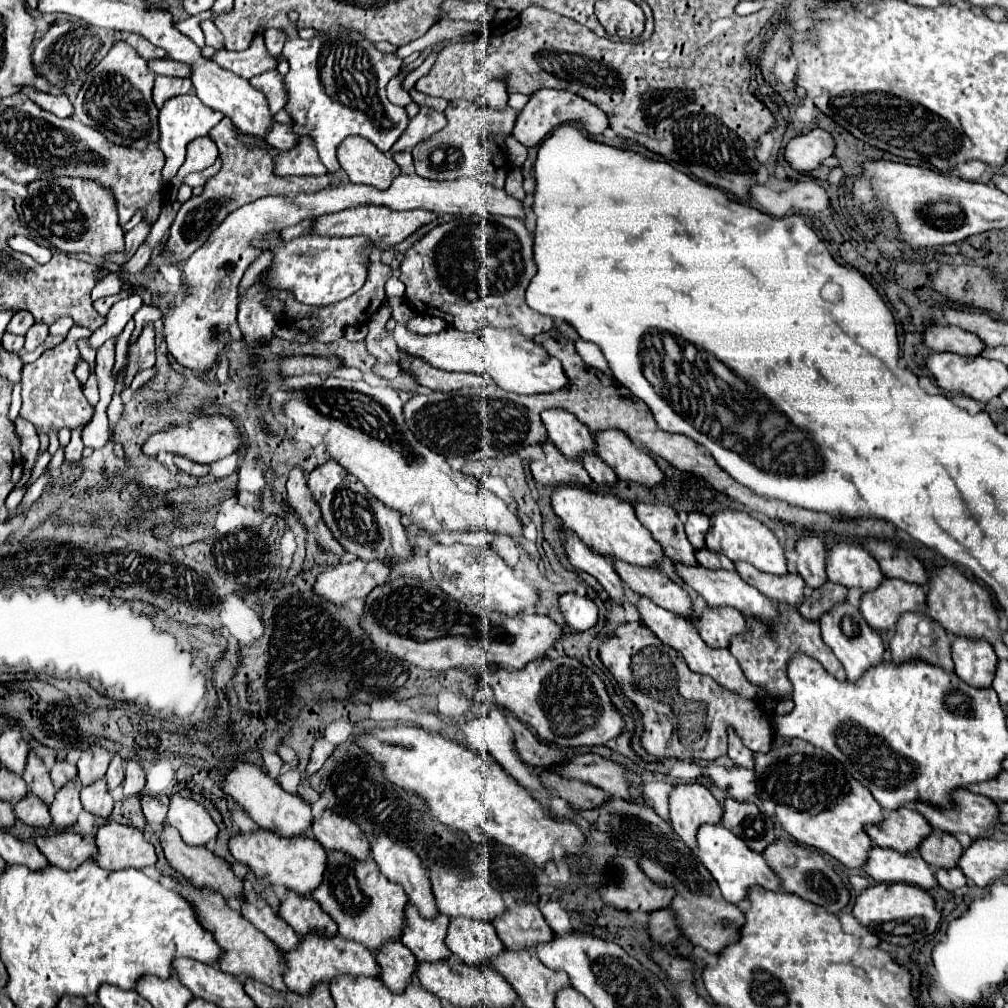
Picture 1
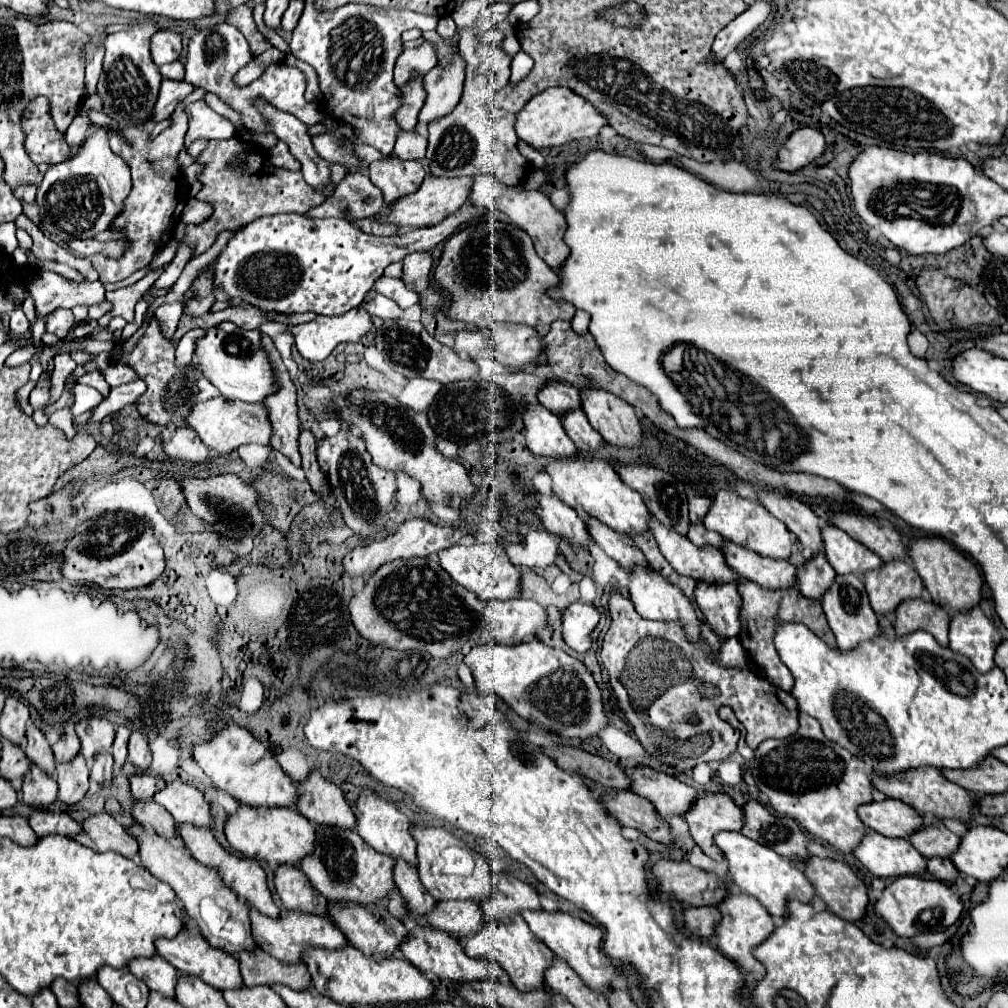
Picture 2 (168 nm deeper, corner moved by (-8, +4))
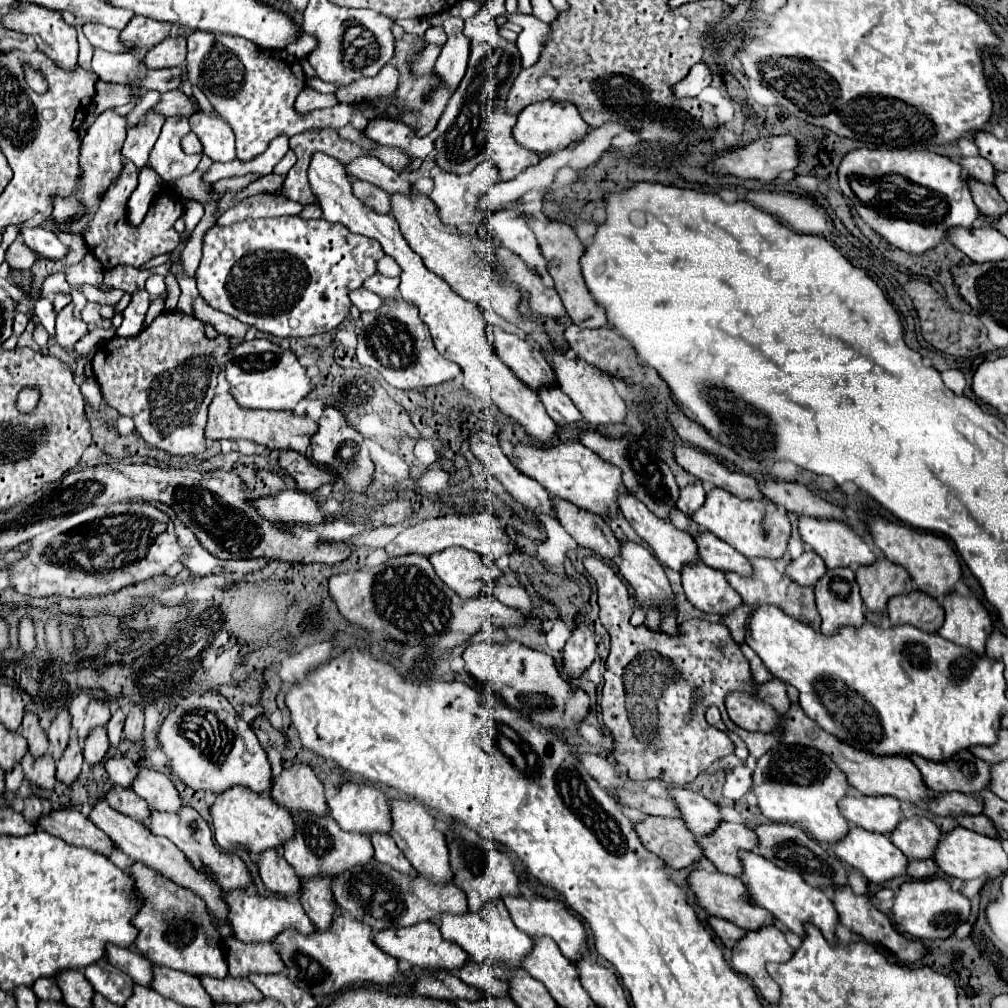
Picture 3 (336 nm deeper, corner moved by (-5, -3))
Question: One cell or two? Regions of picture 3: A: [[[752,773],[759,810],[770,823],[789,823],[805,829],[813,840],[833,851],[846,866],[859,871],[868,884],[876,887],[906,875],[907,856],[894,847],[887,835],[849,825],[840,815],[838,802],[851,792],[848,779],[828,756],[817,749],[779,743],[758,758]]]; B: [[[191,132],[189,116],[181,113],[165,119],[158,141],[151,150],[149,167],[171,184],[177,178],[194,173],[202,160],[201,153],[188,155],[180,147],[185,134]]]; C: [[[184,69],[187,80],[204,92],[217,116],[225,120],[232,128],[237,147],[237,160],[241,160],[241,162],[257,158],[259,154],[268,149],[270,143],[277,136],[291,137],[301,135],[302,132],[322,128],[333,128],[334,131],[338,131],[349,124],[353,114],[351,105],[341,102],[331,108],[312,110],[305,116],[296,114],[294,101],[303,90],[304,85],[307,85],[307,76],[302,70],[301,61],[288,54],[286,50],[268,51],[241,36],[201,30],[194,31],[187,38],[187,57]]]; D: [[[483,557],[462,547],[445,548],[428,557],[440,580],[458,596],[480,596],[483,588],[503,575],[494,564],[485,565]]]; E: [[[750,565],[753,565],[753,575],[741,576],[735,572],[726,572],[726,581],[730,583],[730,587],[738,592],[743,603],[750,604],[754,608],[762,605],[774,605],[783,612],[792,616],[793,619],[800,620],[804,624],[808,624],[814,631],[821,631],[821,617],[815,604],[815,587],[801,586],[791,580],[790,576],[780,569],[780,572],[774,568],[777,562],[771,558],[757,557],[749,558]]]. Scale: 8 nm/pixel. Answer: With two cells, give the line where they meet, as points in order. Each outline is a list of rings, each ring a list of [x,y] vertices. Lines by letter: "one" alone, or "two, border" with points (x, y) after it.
A: two, border (850, 826), (840, 839), (827, 846)
B: one
C: one
D: one
E: one

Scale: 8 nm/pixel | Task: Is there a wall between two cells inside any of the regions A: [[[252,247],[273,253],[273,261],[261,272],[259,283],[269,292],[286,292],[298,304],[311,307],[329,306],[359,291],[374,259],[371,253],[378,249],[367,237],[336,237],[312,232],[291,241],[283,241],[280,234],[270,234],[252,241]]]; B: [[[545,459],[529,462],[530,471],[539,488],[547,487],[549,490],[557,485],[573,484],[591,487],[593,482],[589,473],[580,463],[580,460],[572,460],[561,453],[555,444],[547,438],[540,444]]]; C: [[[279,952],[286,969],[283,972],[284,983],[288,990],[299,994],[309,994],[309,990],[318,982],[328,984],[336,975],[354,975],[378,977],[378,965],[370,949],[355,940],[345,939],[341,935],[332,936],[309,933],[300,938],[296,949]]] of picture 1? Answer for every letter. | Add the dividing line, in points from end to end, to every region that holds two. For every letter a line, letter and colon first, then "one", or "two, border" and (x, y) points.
A: one
B: one
C: one

